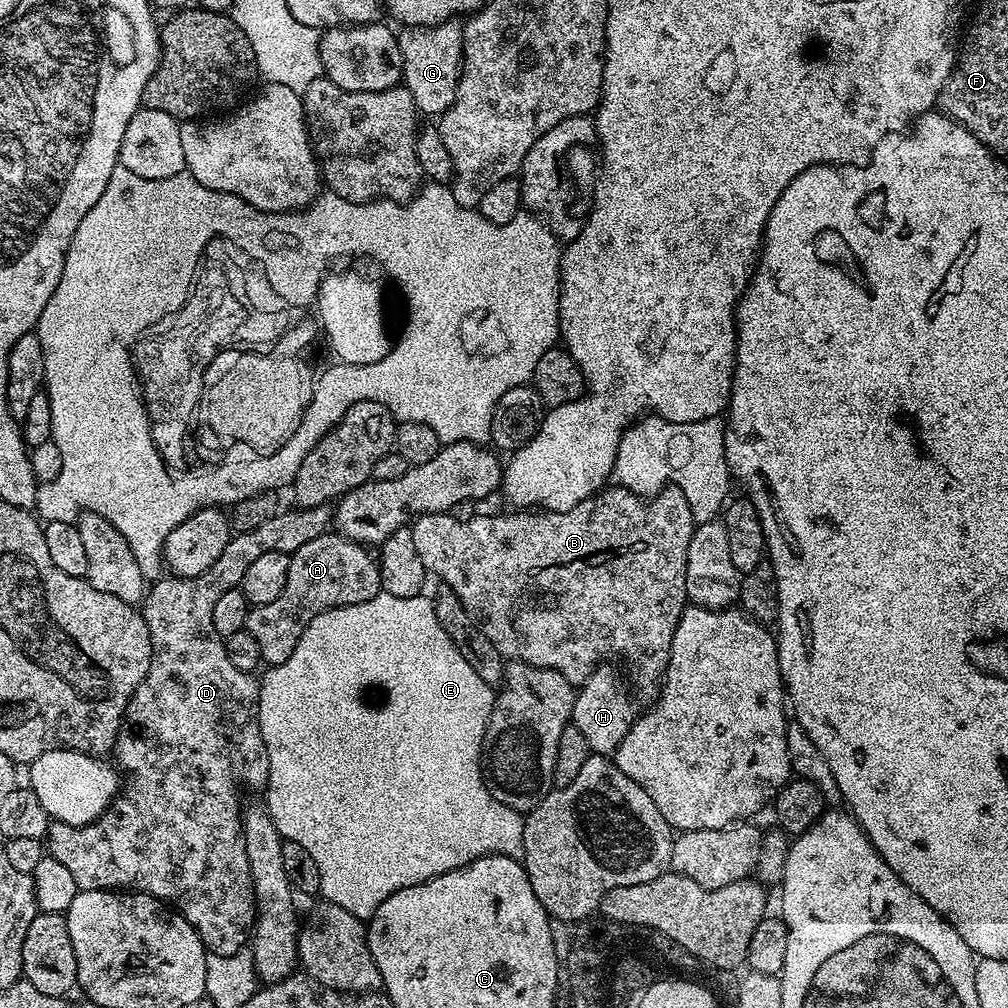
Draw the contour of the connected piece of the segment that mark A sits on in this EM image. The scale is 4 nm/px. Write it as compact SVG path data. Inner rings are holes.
M335 530L298 546L290 554L290 570L286 573L286 586L274 602L249 607L247 632L254 634L258 650L262 650L265 665L281 664L294 654L306 626L318 614L347 604L370 602L381 592L380 565L363 544L355 544Z

